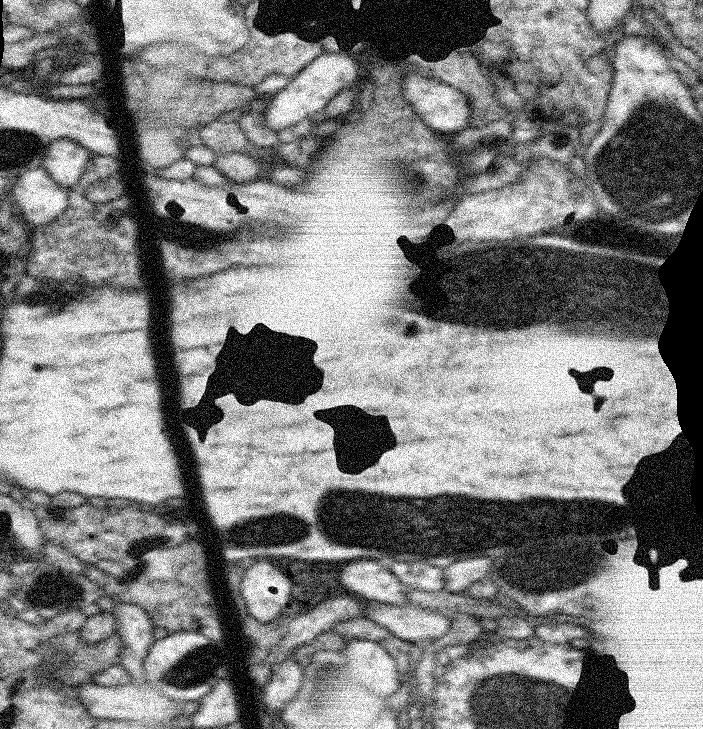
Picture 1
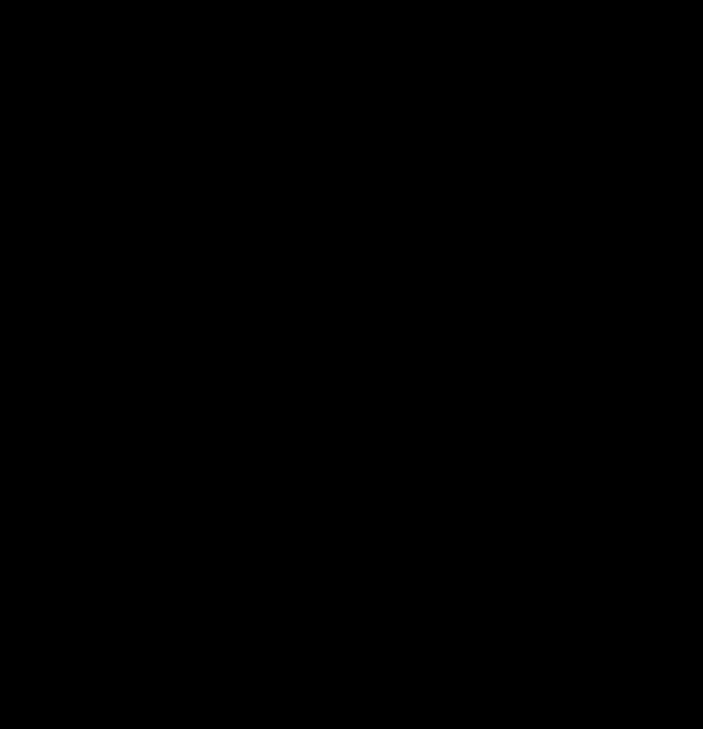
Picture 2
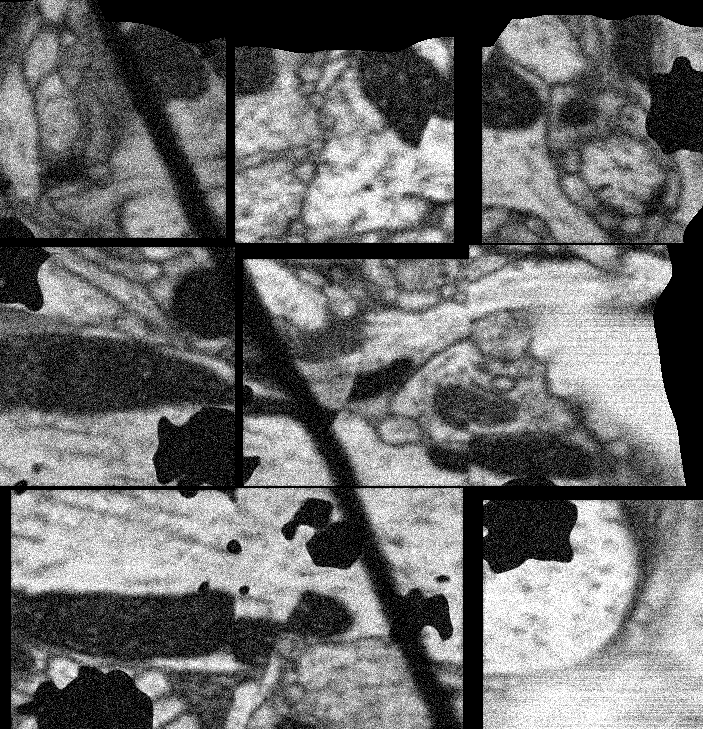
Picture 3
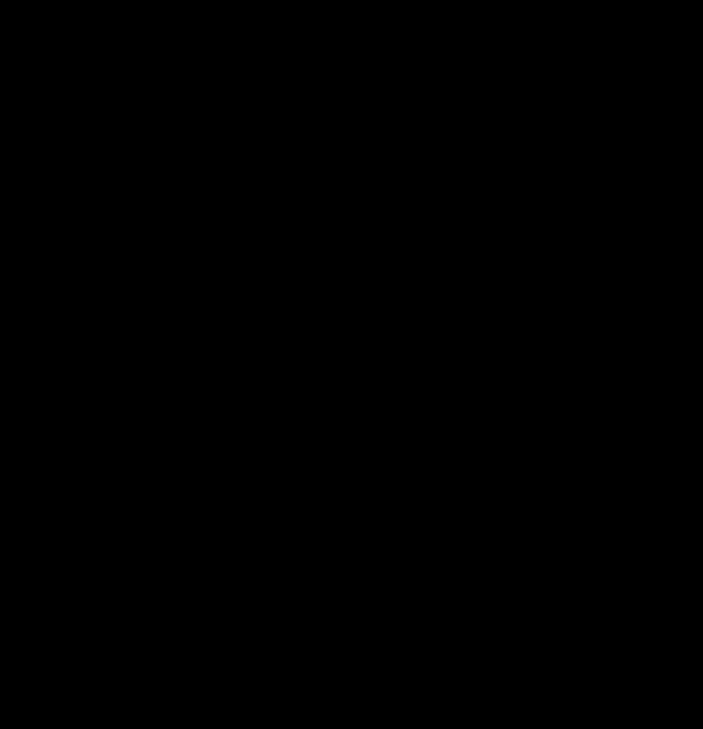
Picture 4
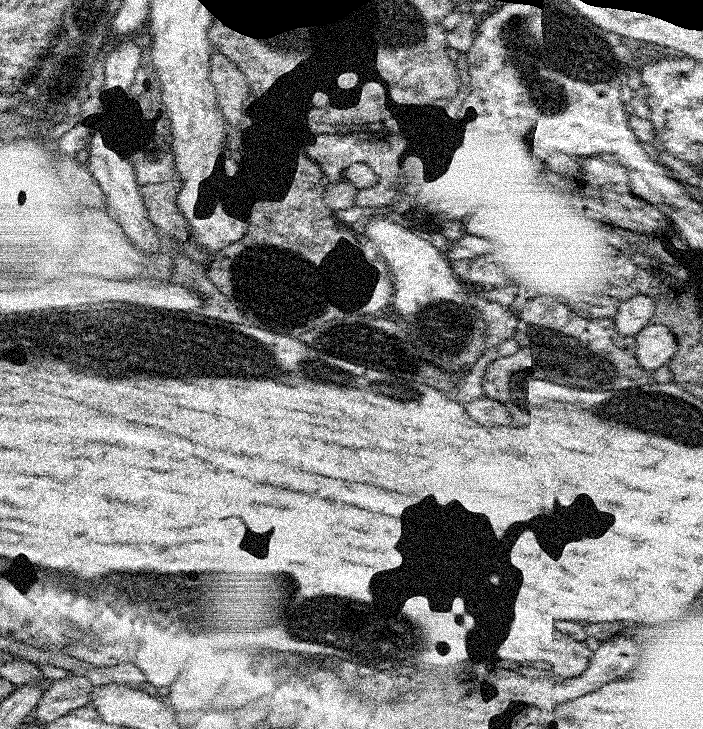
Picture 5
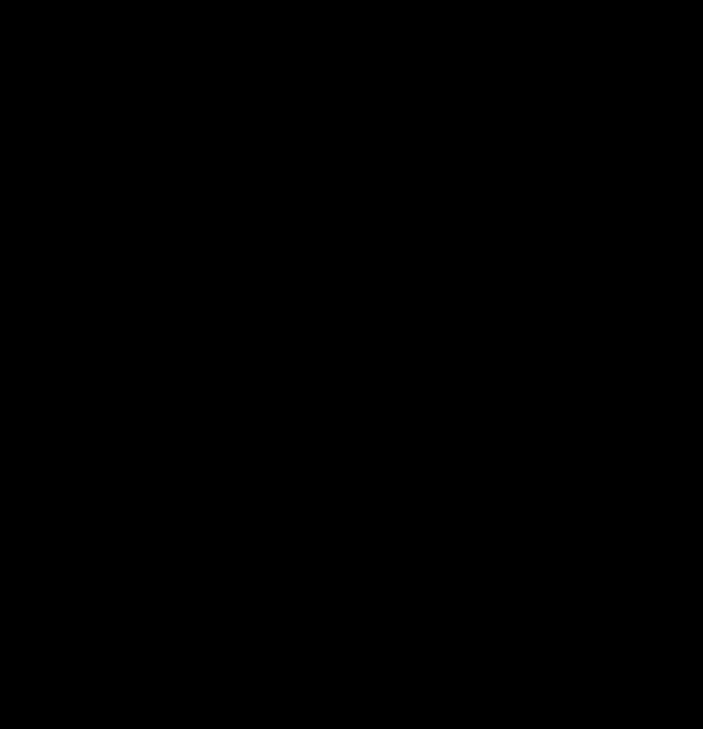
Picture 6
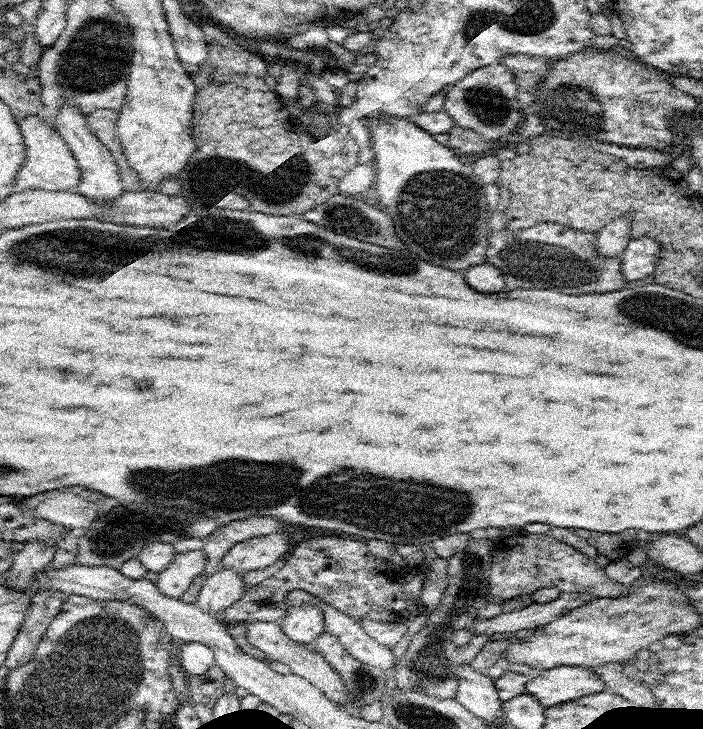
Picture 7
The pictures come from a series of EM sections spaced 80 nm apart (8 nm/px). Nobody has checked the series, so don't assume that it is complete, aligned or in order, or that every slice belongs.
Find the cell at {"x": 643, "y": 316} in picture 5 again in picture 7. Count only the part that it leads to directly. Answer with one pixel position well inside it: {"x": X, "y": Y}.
{"x": 612, "y": 241}

